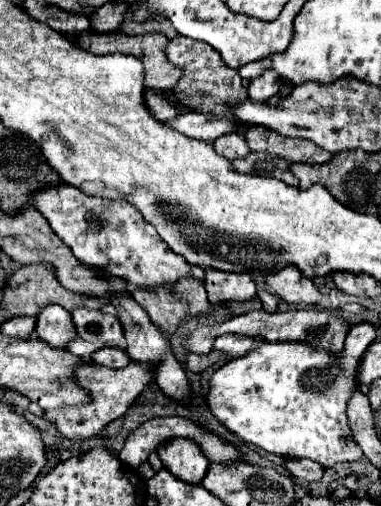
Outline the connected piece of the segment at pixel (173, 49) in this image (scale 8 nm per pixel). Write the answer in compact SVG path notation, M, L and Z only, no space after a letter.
M177 35L167 45L167 57L173 65L183 69L183 75L179 83L175 85L173 93L175 93L177 103L183 105L185 109L199 111L199 113L215 113L219 117L231 119L233 117L231 105L247 99L247 89L241 85L241 77L237 69L223 65L221 55L209 43Z

